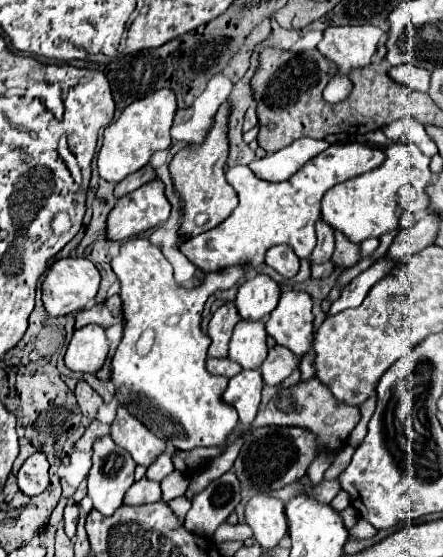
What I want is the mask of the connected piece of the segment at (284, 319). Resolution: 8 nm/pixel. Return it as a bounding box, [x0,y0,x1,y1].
[266,291,312,355]

